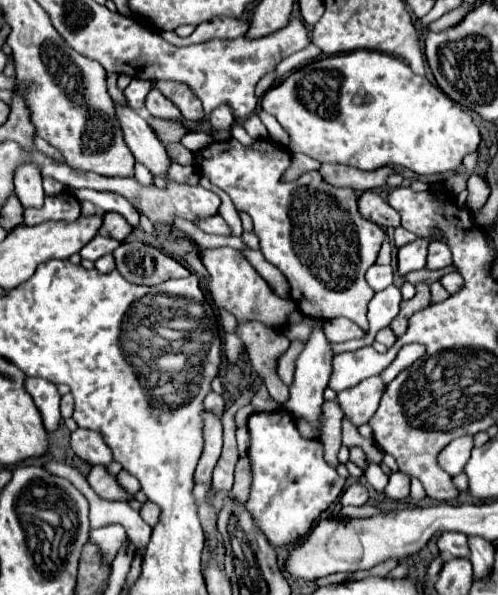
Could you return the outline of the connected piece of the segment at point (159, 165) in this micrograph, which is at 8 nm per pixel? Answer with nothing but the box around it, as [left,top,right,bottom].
[115,104,169,180]

